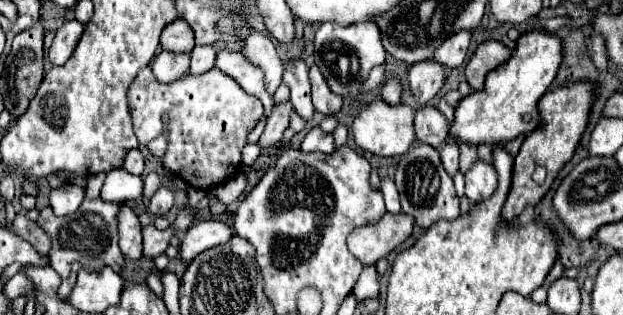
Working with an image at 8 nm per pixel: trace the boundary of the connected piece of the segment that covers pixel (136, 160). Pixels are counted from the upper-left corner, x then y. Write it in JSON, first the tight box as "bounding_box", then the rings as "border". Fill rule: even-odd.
{"bounding_box":[122,149,144,175],"border":[[[140,149],[128,151],[128,155],[124,157],[124,165],[122,167],[128,173],[132,173],[132,175],[142,175],[142,171],[144,171],[144,157],[142,157]]]}

